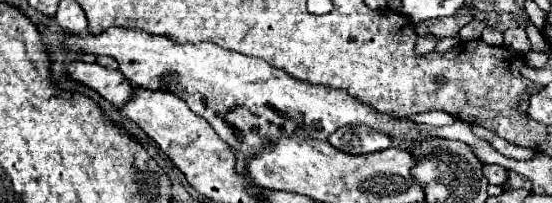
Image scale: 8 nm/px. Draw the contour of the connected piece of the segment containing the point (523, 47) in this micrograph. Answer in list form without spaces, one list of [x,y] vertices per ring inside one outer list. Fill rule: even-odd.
[[[515,27],[503,33],[505,37],[505,45],[509,45],[511,49],[519,51],[519,53],[529,53],[529,39],[527,39],[527,31],[525,27]]]

